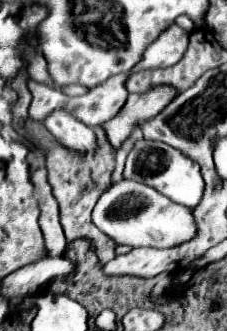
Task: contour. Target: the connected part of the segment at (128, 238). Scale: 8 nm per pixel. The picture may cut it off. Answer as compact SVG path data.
M129 179L113 183L99 197L93 209L93 223L105 235L109 235L117 245L131 245L131 247L165 249L189 241L195 235L195 221L189 207L177 205L165 195L159 195L155 189Z

